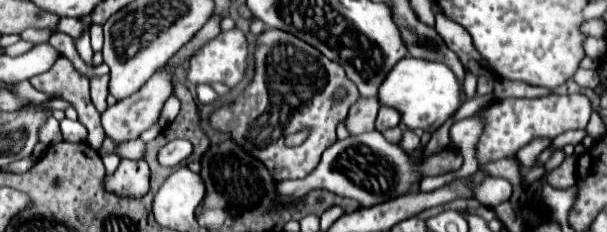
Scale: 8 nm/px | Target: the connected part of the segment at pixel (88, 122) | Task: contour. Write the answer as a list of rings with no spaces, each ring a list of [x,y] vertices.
[[[60,56],[58,62],[54,62],[54,66],[48,72],[34,76],[30,84],[36,90],[56,94],[72,102],[72,106],[78,112],[78,122],[82,122],[88,128],[88,144],[94,150],[100,150],[104,142],[104,130],[100,126],[100,114],[90,100],[88,80],[74,68],[74,64],[66,56]]]

